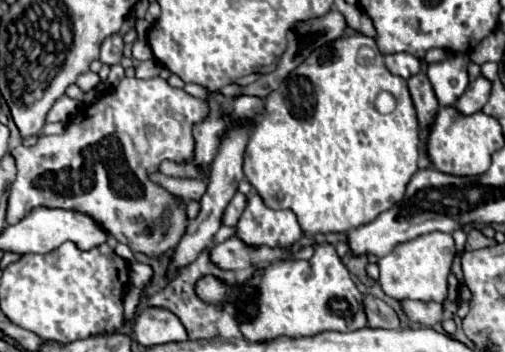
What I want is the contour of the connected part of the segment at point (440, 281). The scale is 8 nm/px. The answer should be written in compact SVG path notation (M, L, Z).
M445 232L423 234L411 242L403 242L391 250L391 254L379 260L379 284L387 296L395 300L421 300L443 302L447 298L447 276L455 256L453 236Z

